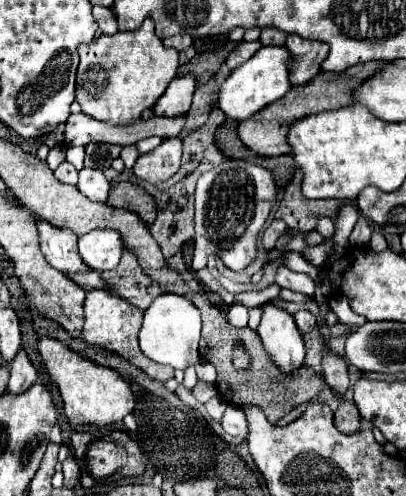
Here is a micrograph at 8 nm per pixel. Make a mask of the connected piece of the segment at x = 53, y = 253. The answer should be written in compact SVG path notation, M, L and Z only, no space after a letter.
M37 218L37 226L39 226L39 236L41 236L41 250L45 260L65 272L65 274L81 274L81 272L89 272L91 268L79 258L77 252L77 236L67 230L67 228L55 228L49 222Z

